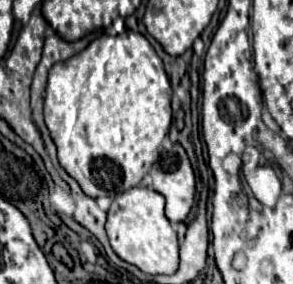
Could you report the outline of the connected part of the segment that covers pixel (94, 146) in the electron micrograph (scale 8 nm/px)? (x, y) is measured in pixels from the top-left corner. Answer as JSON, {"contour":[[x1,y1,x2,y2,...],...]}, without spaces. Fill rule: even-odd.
{"contour":[[135,31,123,35,99,35,69,61,53,65,45,91,45,125,57,145,61,167,79,183,89,197,117,197,137,187,157,161,161,141,171,125,171,85,151,43]]}

